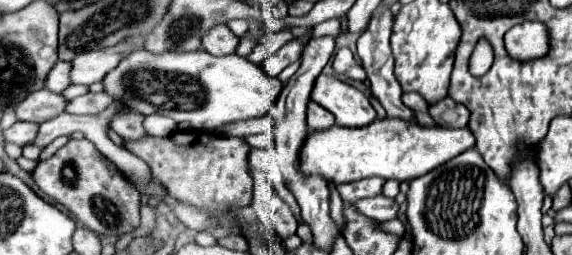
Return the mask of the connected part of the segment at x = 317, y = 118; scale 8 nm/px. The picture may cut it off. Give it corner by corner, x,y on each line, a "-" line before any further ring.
310,102
308,104
308,128
310,130
324,130
328,126
334,126
334,118
332,114
328,114
328,110
324,110
320,104

